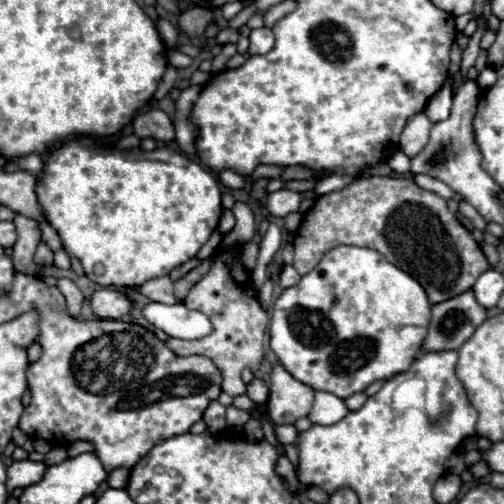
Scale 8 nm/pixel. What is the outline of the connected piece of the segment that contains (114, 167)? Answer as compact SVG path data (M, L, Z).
M91 137L63 143L49 153L43 179L37 181L37 197L51 227L59 233L63 249L81 261L91 281L103 287L141 287L153 277L167 275L199 253L223 213L219 181L197 161L171 147L149 153L143 149L117 151Z

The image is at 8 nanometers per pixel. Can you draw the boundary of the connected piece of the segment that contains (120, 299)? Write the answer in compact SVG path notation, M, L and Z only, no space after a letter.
M99 289L91 295L91 307L99 319L119 319L133 309L133 301L121 291Z

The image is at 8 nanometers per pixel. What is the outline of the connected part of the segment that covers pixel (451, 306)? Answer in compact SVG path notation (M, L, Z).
M471 289L449 301L433 305L423 351L459 349L485 319L487 311L477 303Z

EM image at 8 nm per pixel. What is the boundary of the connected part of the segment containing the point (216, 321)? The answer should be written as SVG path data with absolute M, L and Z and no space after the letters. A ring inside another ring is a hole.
M237 249L217 251L213 259L215 263L211 271L189 291L189 295L183 301L189 309L203 311L211 319L213 333L195 341L167 339L165 343L177 355L183 355L183 357L185 355L209 357L223 373L223 391L229 393L231 397L237 397L237 395L245 395L247 391L245 383L241 381L243 367L251 367L253 371L257 371L263 359L263 335L265 335L269 317L267 317L267 311L263 311L259 305L257 289L253 287L249 273L243 269L243 265L237 259Z

